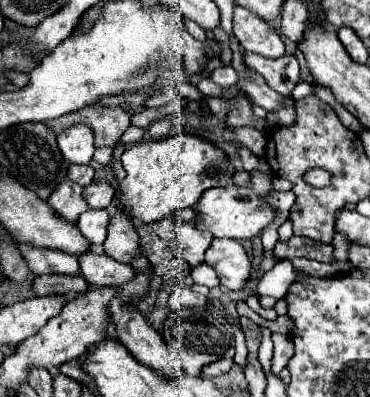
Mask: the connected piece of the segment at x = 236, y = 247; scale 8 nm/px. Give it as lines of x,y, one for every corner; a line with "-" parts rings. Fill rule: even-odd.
214,238
206,250
206,262
218,272
220,282
232,292
242,290
252,274
252,262
240,242

